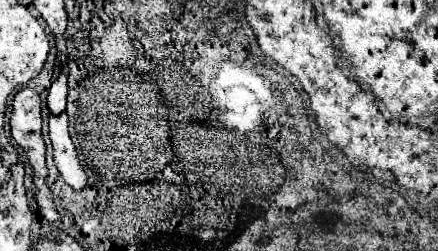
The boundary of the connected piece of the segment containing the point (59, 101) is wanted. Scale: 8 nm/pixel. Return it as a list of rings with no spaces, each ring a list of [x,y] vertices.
[[[58,56],[58,62],[54,64],[54,74],[52,74],[52,86],[48,90],[48,108],[52,114],[60,114],[66,108],[66,86],[68,80],[68,68],[66,62],[62,62],[62,56]]]

